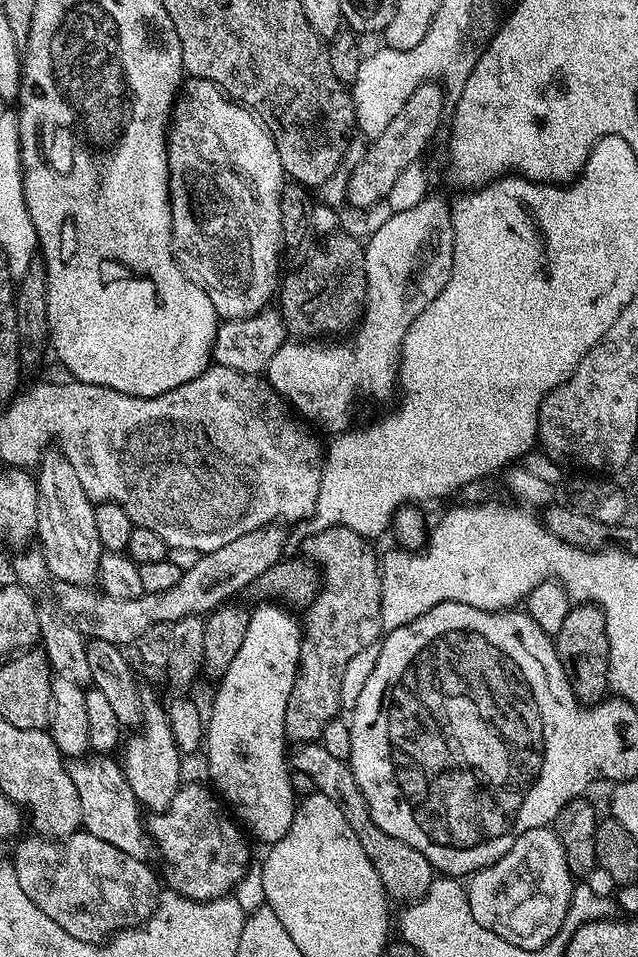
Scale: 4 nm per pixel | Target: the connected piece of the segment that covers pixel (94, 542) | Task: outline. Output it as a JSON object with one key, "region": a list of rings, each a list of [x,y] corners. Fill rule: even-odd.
{"region":[[[52,450],[43,459],[41,457],[39,466],[39,470],[36,470],[39,494],[36,530],[49,575],[59,583],[87,587],[97,579],[104,553],[95,525],[95,505],[82,488],[69,460],[61,456],[59,451]]]}

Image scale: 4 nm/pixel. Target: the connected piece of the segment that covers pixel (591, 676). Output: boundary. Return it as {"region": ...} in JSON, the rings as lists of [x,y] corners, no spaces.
{"region":[[[591,602],[573,603],[570,614],[566,614],[562,630],[558,630],[558,634],[554,637],[554,643],[562,670],[577,700],[585,706],[591,706],[605,699],[610,692],[608,670],[614,644],[609,637],[606,618],[600,605]]]}

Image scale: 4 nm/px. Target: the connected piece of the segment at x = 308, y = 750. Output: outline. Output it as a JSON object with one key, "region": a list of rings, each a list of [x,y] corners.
{"region":[[[300,742],[291,749],[290,764],[293,769],[302,774],[310,774],[316,783],[316,792],[321,796],[329,796],[339,804],[344,817],[354,830],[356,840],[362,842],[362,850],[370,858],[374,870],[378,870],[378,878],[382,878],[384,891],[393,901],[415,902],[421,900],[427,893],[434,879],[432,863],[424,857],[414,846],[394,838],[394,834],[386,834],[372,820],[370,806],[366,806],[364,792],[352,773],[352,765],[347,759],[335,756],[328,748],[323,748],[320,742]]]}

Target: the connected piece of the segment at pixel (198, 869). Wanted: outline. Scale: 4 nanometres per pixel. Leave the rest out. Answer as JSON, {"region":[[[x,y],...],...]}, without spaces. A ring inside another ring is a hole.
{"region":[[[187,784],[176,789],[176,797],[153,819],[156,821],[150,824],[150,836],[168,863],[173,893],[186,900],[217,900],[245,879],[254,860],[248,849],[249,837],[211,787]]]}

